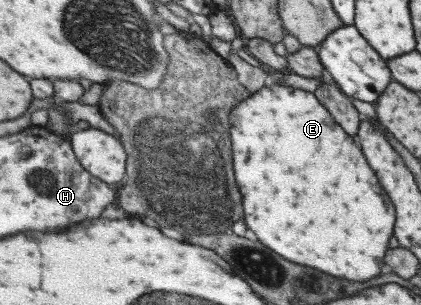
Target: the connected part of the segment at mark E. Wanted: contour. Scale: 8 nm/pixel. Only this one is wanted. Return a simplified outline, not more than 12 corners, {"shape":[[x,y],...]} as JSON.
{"shape":[[314,94],[228,112],[244,222],[288,262],[378,276],[394,210]]}

